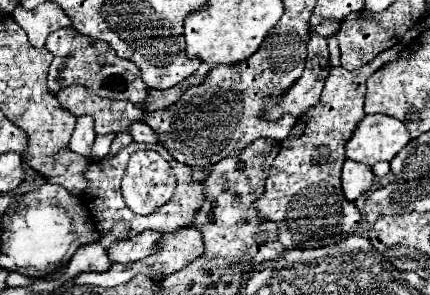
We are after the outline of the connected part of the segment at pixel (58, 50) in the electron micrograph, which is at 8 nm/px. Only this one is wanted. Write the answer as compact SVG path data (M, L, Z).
M62 28L52 32L46 40L46 48L54 54L54 60L52 60L50 72L48 72L48 90L52 94L56 94L60 88L80 84L80 86L90 88L92 92L96 92L102 98L128 100L134 106L142 108L144 112L156 112L158 108L172 108L172 104L176 104L176 100L180 100L184 90L188 90L190 86L202 84L206 80L208 72L212 70L212 64L200 64L200 68L194 72L194 76L186 78L182 84L168 88L168 90L152 90L142 82L140 70L136 68L136 64L132 64L130 60L118 58L116 52L112 52L112 48L102 40L96 40L96 48L94 48L92 37L84 36L84 34L76 32L74 28Z

